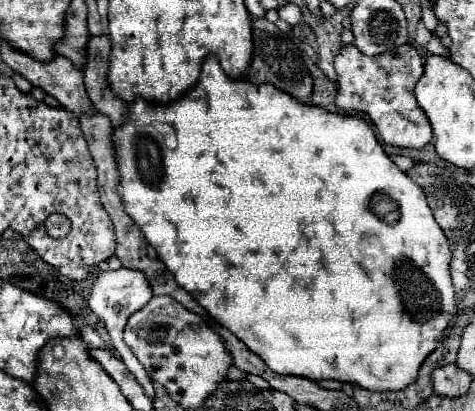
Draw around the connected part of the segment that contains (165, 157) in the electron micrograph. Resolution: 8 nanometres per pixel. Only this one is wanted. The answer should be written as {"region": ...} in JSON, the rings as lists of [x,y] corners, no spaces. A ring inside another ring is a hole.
{"region":[[[208,58],[202,66],[198,86],[168,106],[136,100],[130,112],[124,114],[124,126],[112,134],[116,164],[120,172],[120,196],[128,216],[136,220],[148,244],[158,252],[158,258],[174,274],[176,282],[212,314],[216,322],[240,338],[266,366],[284,376],[302,376],[312,382],[338,380],[362,386],[366,390],[404,390],[414,384],[422,362],[444,342],[454,316],[458,314],[456,290],[450,276],[452,250],[446,234],[436,224],[426,202],[424,190],[416,186],[382,150],[374,130],[364,118],[330,114],[318,106],[304,106],[290,94],[274,86],[254,86],[248,80],[232,80],[224,74],[216,58]],[[162,130],[174,134],[168,138]]]}

